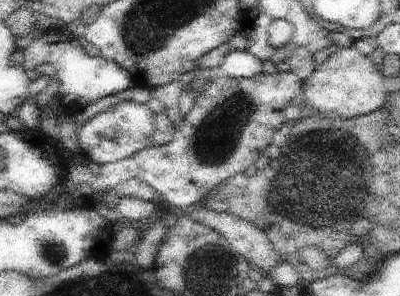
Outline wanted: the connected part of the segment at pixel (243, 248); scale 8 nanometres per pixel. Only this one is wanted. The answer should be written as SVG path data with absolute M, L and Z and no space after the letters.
M203 203L197 205L189 215L193 220L222 234L231 243L235 252L243 256L265 277L269 277L269 272L282 262L267 235L255 224L226 212L209 210Z

